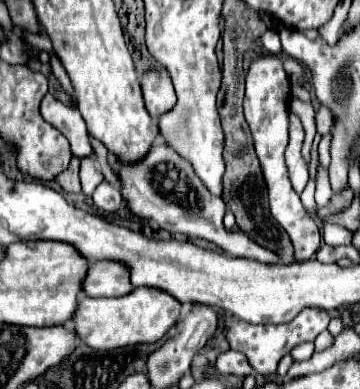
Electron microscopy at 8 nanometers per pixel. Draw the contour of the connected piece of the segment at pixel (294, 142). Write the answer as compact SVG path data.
M288 111L288 117L290 117L290 143L286 149L286 165L290 171L290 181L292 181L294 191L302 193L308 183L308 167L300 153L302 141L304 141L304 129L302 129L302 123L296 113Z

